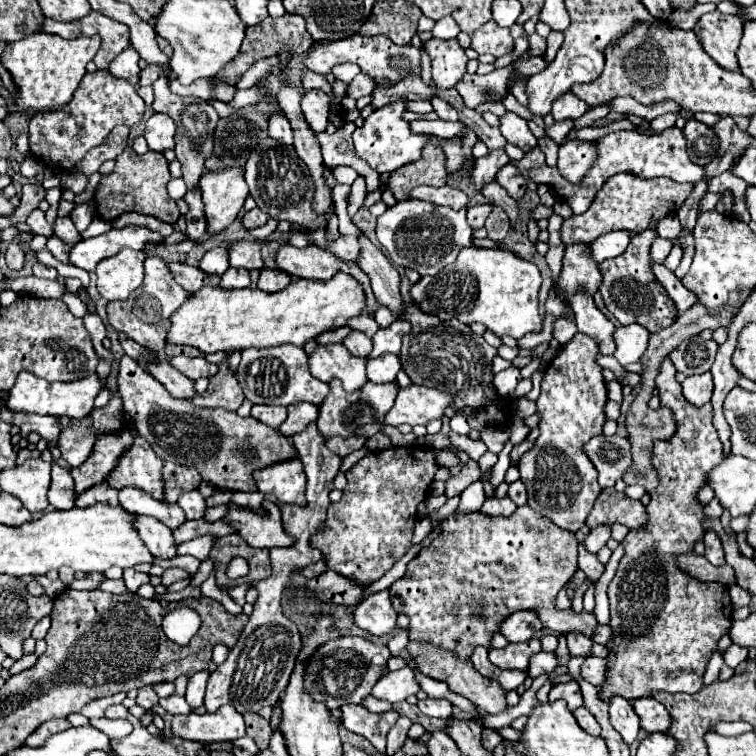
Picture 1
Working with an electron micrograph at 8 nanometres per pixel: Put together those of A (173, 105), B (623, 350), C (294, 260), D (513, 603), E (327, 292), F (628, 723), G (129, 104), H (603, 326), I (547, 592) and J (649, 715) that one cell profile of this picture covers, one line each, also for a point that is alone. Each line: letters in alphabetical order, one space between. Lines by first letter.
A
B
C
D I
E
F
G
H
J

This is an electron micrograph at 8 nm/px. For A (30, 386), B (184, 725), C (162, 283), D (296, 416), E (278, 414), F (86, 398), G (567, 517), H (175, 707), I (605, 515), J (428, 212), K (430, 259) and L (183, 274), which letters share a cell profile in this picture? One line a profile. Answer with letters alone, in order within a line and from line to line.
A F
B
C
D
E
G
H
I
J K
L

